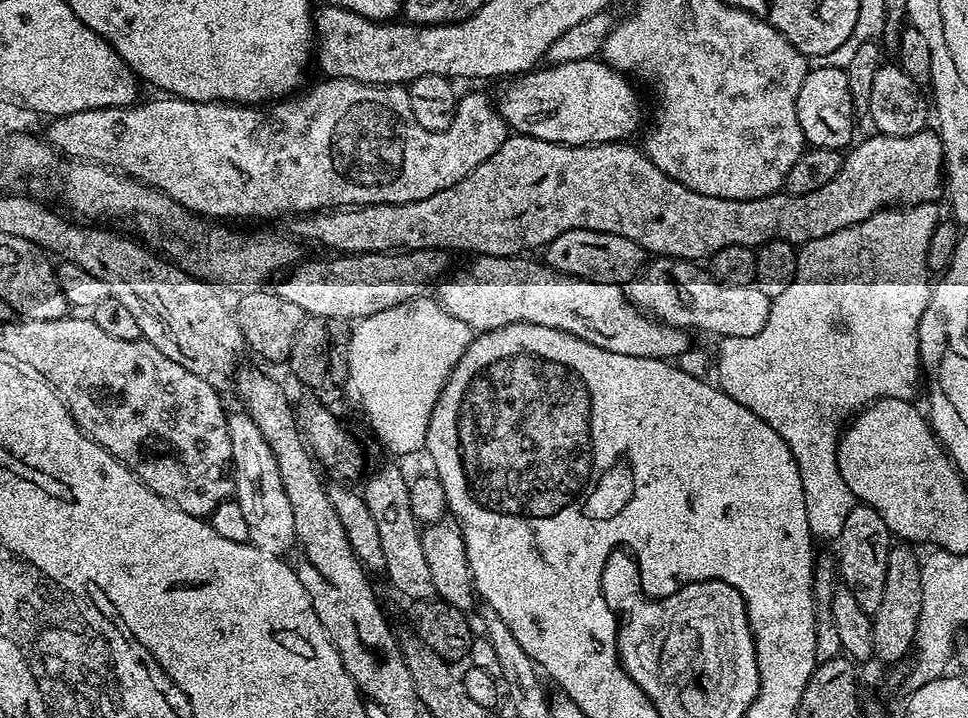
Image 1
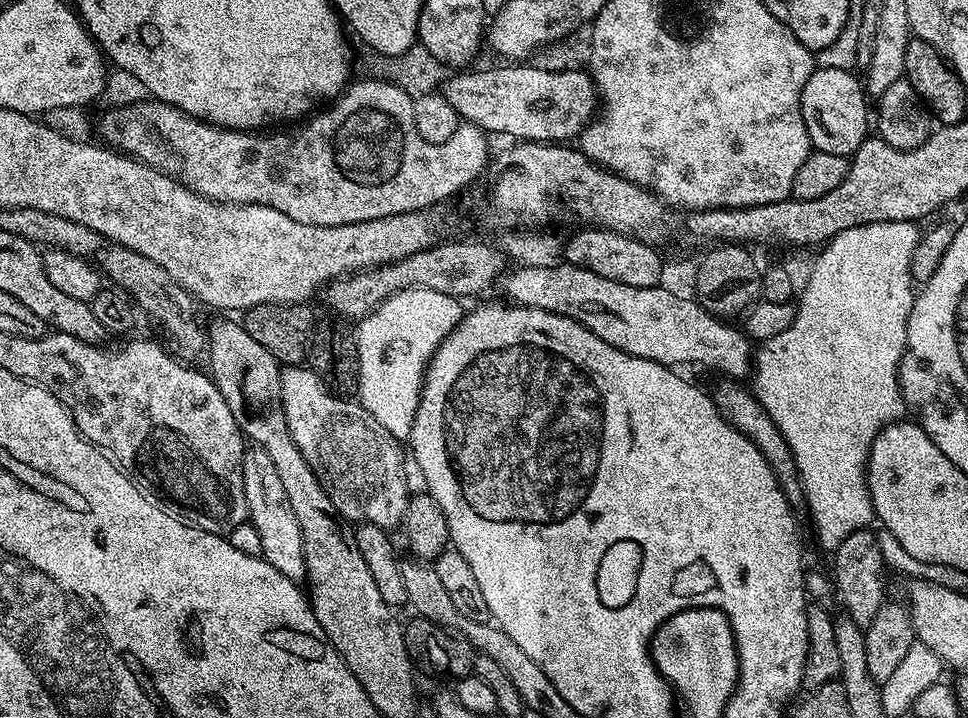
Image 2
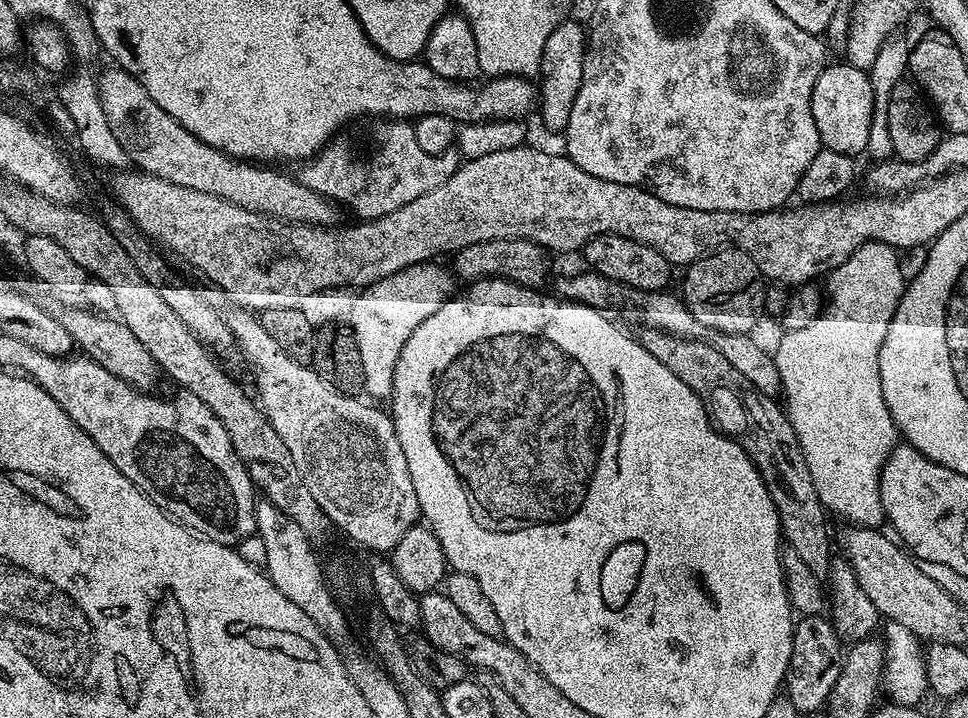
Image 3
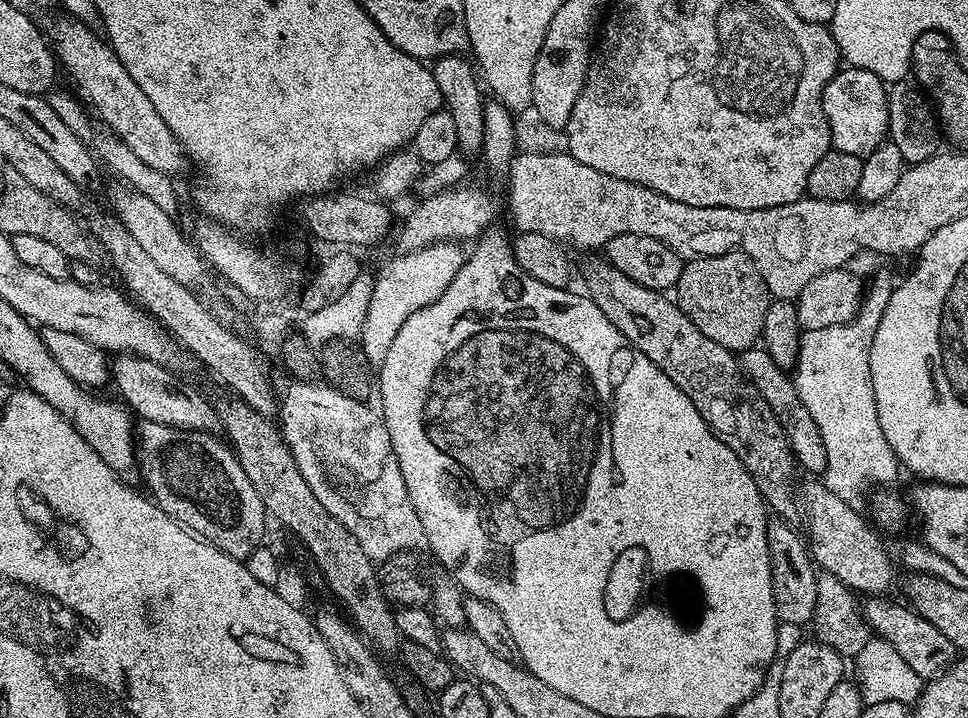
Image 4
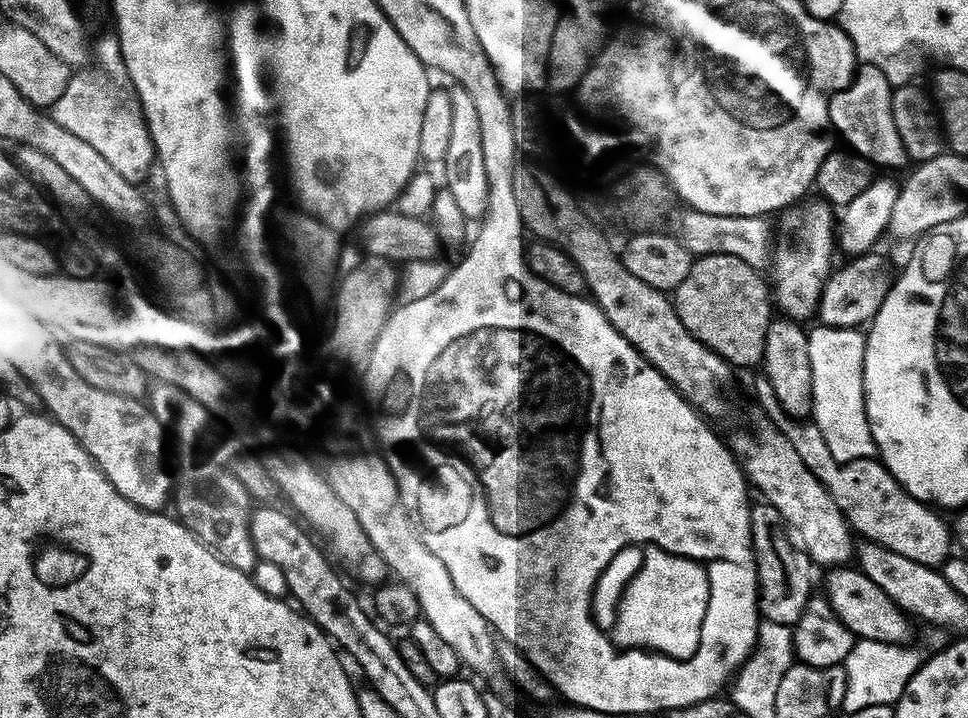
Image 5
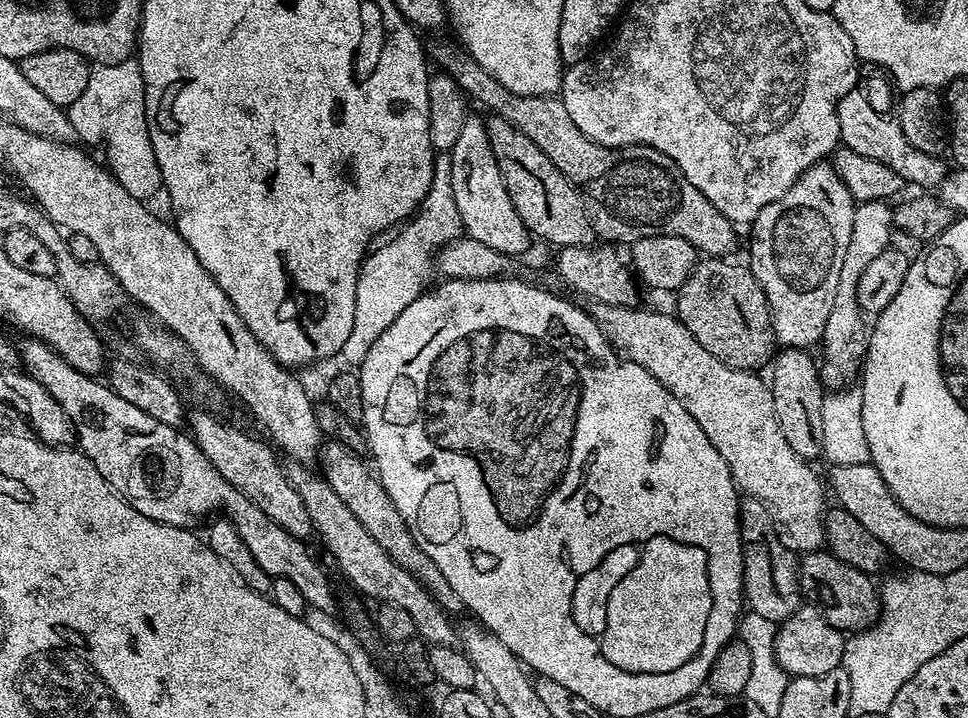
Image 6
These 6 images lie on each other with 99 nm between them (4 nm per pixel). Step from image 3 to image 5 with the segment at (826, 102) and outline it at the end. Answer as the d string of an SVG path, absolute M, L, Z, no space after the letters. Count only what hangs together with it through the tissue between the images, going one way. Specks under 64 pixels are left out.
M861 63L852 77L849 88L835 92L828 97L828 113L831 129L837 137L845 140L847 147L856 155L866 158L877 169L900 168L909 163L902 138L898 138L898 129L894 127L894 114L890 110L893 85L872 64Z

